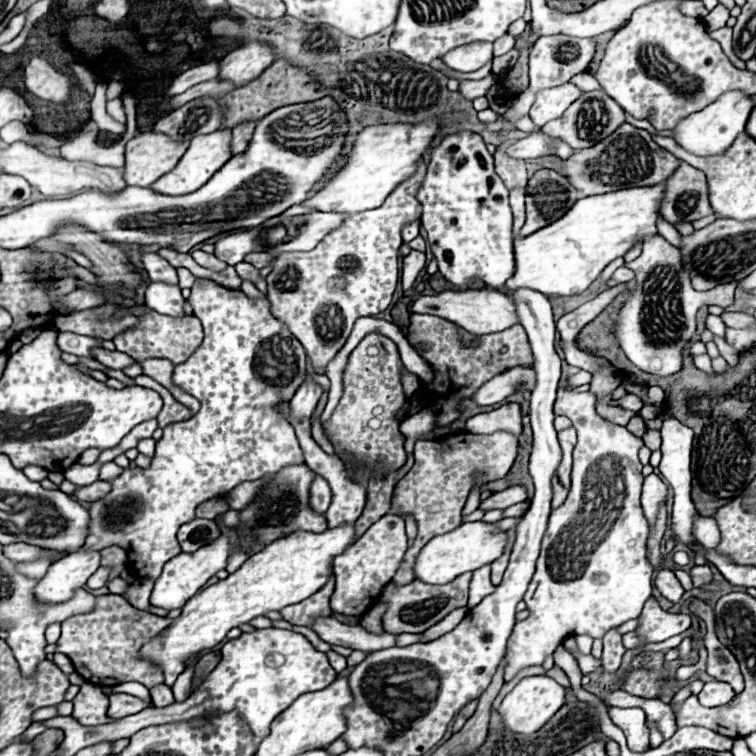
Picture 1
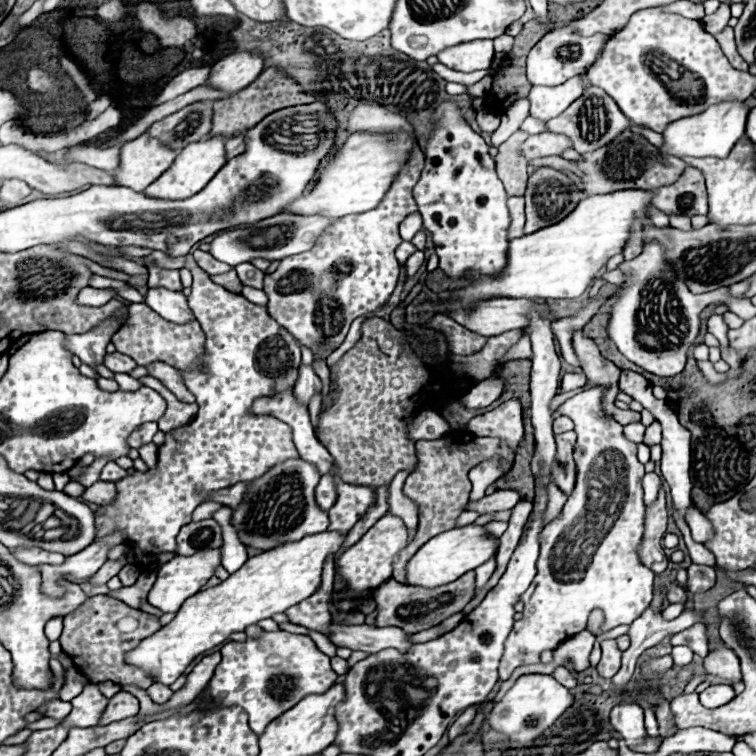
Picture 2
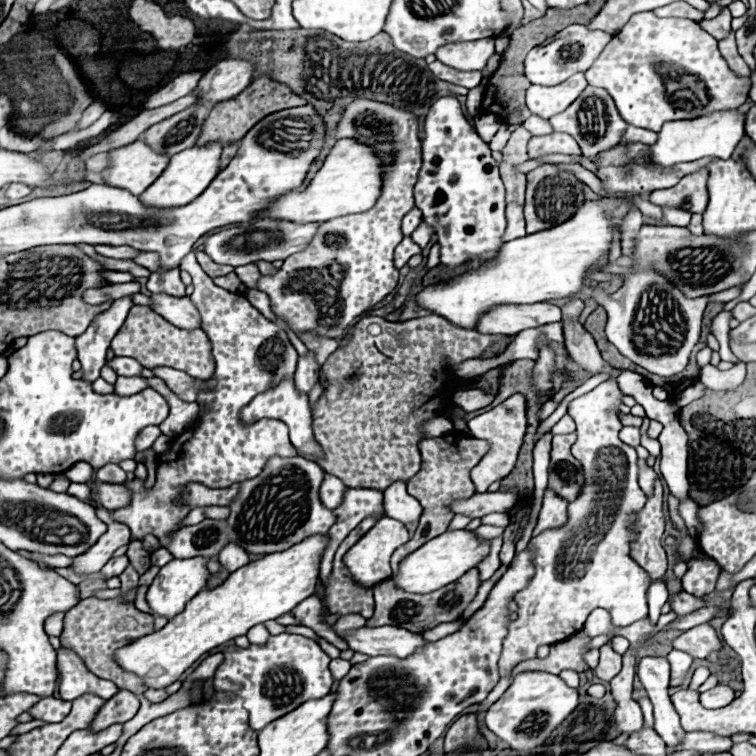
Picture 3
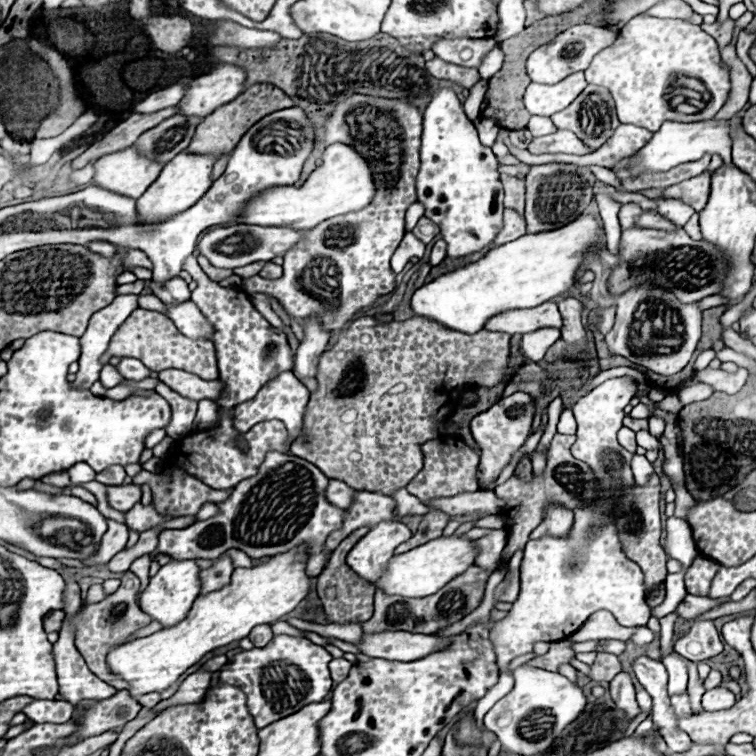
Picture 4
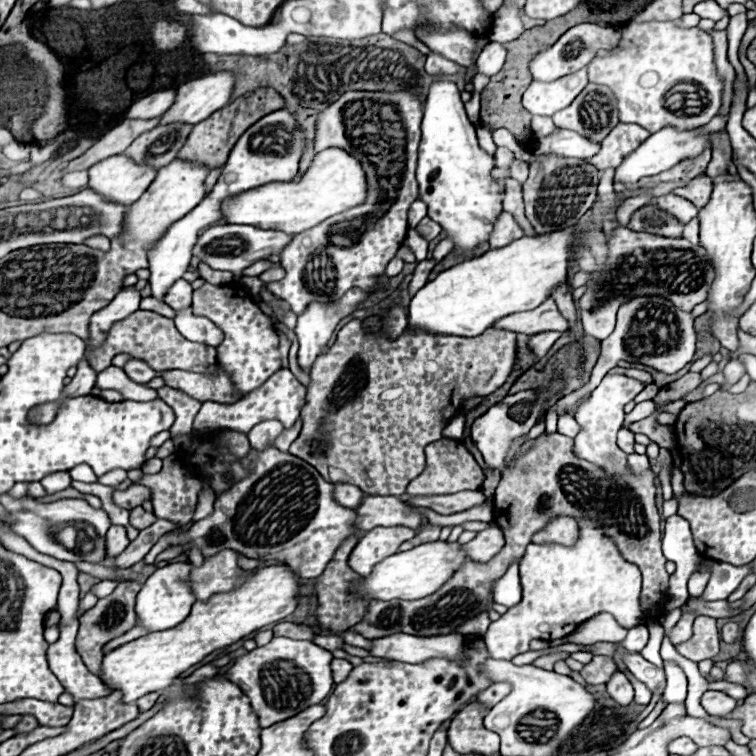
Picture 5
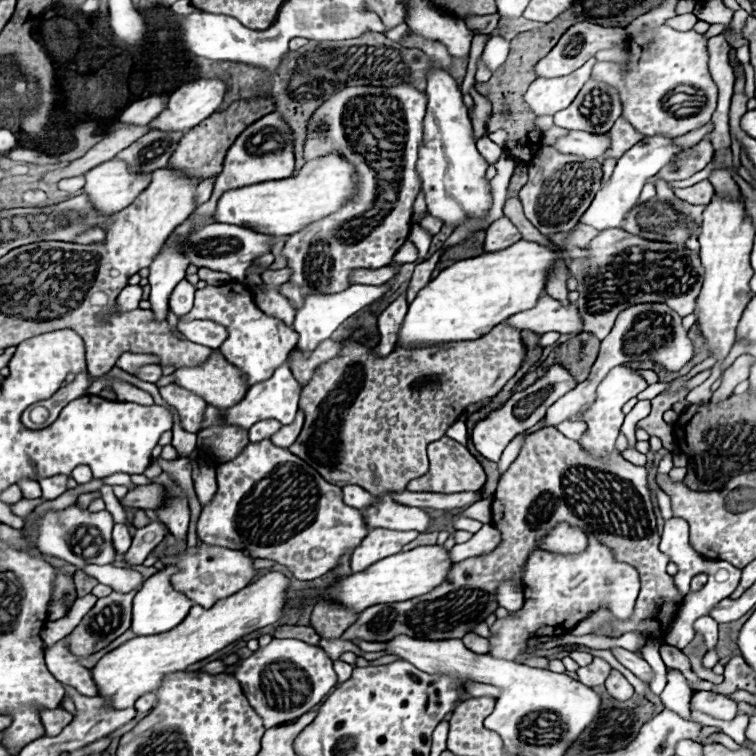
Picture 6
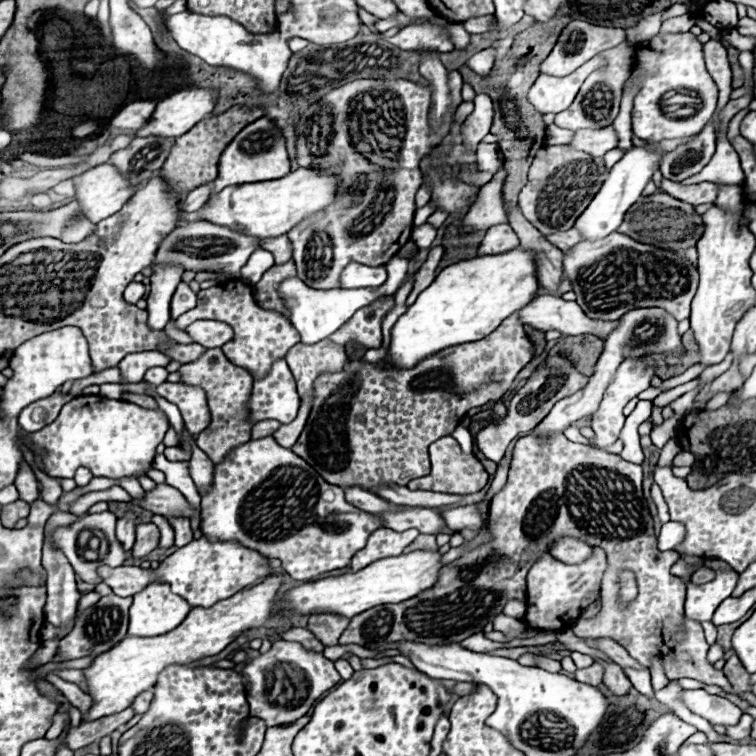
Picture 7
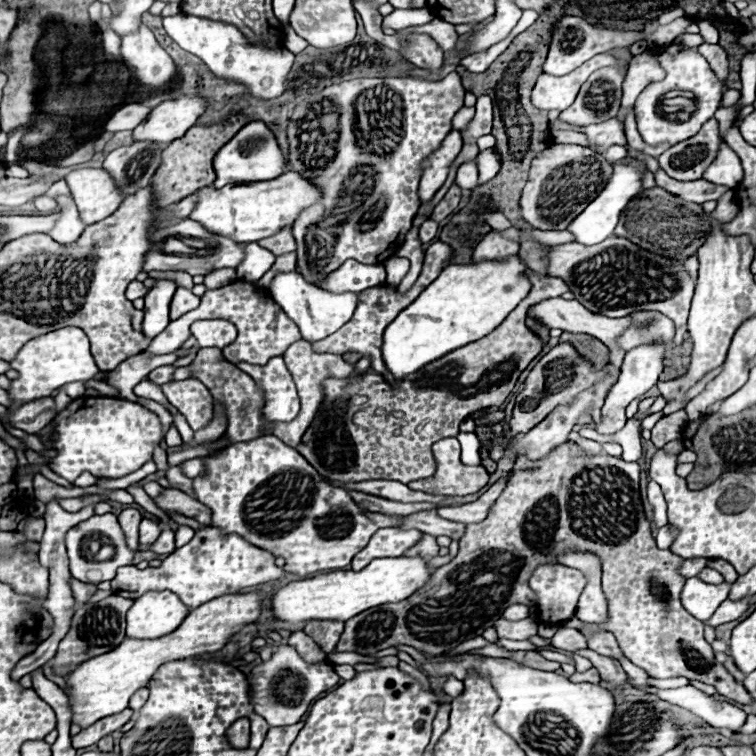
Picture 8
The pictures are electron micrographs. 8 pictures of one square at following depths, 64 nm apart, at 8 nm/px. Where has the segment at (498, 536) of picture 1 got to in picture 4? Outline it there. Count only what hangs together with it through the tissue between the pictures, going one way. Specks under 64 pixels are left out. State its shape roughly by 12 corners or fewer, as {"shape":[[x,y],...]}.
{"shape":[[440,536],[392,556],[372,584],[424,598],[472,566],[478,550]]}

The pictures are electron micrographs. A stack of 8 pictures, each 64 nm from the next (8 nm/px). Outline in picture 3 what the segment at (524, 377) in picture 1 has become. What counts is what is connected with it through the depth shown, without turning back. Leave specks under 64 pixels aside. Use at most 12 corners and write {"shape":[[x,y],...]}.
{"shape":[[478,388],[454,394],[454,404],[466,412],[484,408],[494,400]]}

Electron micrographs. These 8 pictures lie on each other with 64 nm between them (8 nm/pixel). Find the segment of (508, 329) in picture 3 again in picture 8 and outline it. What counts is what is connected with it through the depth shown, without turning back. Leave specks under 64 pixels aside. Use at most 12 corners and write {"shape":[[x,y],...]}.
{"shape":[[550,298],[528,312],[548,328],[604,342],[620,372],[618,338],[630,316],[606,318],[578,300]]}

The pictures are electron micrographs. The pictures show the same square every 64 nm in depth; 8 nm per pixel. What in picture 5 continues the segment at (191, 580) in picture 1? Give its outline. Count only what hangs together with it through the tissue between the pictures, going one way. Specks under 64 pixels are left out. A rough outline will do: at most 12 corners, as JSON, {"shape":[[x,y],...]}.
{"shape":[[188,562],[158,568],[136,596],[138,626],[170,630],[196,598]]}

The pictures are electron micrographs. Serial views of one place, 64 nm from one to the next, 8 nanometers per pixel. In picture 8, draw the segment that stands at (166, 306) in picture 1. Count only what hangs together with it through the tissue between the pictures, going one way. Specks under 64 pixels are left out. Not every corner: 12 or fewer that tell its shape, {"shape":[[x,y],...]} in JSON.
{"shape":[[198,320],[192,336],[200,348],[224,350],[236,340],[226,320]]}

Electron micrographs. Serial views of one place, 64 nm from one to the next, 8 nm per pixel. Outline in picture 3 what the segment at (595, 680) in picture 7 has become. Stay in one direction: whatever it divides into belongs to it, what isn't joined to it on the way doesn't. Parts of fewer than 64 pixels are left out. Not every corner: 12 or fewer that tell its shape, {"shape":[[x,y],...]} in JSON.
{"shape":[[600,648],[594,676],[610,682],[622,670],[622,656]]}

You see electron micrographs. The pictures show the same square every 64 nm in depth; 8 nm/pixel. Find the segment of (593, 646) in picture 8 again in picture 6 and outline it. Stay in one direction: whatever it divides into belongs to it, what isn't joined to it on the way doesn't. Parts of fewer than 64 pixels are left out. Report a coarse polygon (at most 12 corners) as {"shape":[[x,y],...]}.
{"shape":[[610,648],[614,658],[642,680],[652,680],[652,668],[638,654]]}

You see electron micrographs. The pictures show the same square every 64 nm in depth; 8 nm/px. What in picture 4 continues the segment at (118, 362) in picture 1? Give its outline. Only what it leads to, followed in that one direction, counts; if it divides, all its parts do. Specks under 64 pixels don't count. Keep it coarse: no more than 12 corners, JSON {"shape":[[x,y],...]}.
{"shape":[[122,358],[116,366],[126,380],[144,380],[150,370],[136,358]]}

